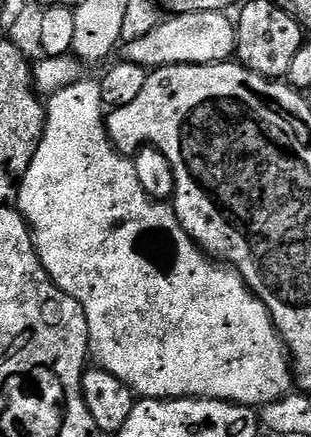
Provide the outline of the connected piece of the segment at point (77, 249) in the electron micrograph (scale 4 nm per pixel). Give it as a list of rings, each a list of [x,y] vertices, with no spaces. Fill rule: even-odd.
[[[82,79],[71,87],[52,94],[47,101],[45,131],[37,143],[37,150],[27,167],[25,176],[19,182],[16,206],[18,213],[25,218],[30,233],[33,234],[33,248],[37,250],[37,258],[45,268],[47,275],[71,299],[75,299],[83,307],[87,315],[89,328],[89,351],[100,368],[106,369],[115,379],[127,383],[134,394],[145,399],[208,399],[210,401],[231,401],[234,405],[262,407],[273,404],[281,397],[288,397],[295,385],[295,377],[291,372],[291,361],[287,350],[263,307],[255,294],[245,286],[245,281],[236,271],[222,267],[218,262],[202,253],[200,247],[193,242],[192,236],[177,220],[174,206],[169,203],[154,201],[139,183],[133,170],[132,160],[114,149],[109,142],[109,134],[105,131],[106,110],[101,104],[101,87],[96,80]]]

